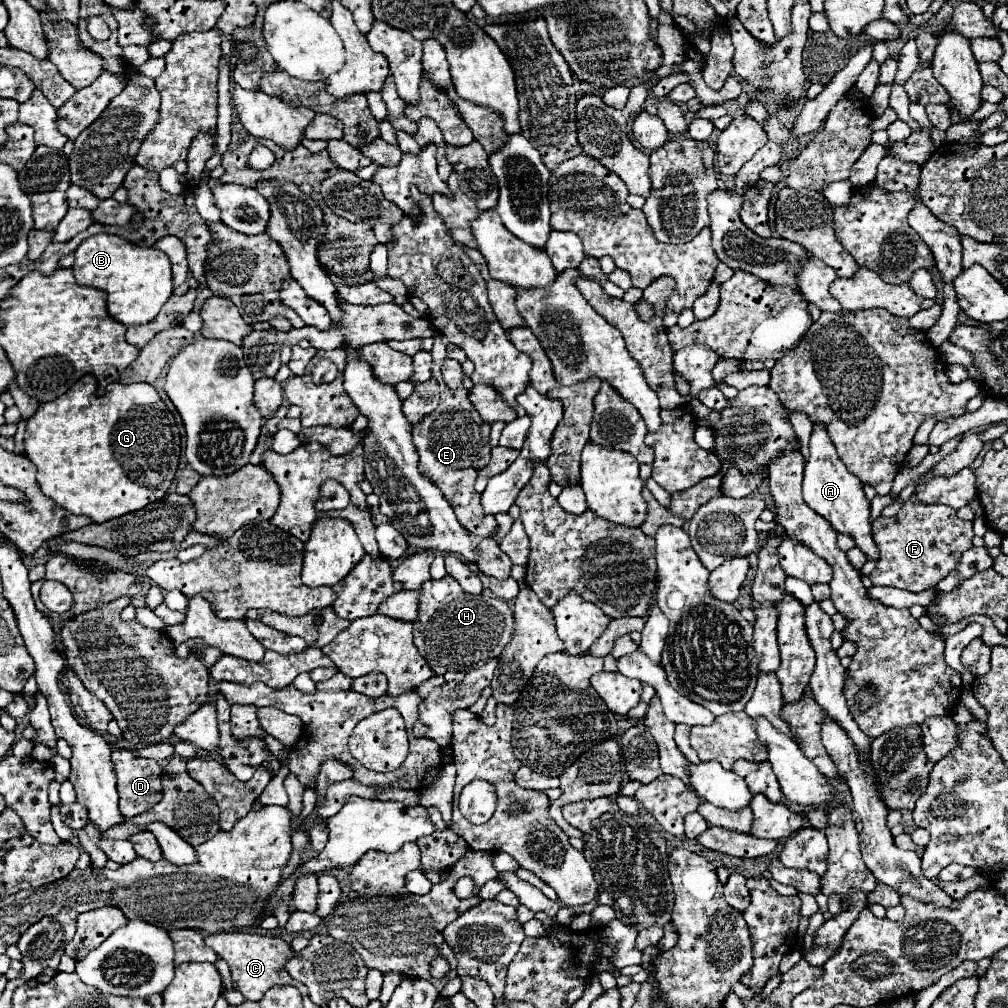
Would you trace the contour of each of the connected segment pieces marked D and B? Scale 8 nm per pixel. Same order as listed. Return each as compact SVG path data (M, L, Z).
M114 750L112 762L118 774L120 812L132 818L150 810L162 798L162 766L156 760L140 758L134 750Z
M102 232L92 238L86 238L74 254L76 262L72 270L76 282L82 286L104 290L108 294L108 314L124 326L136 326L154 320L172 296L170 260L158 248L136 246L122 240L120 236Z

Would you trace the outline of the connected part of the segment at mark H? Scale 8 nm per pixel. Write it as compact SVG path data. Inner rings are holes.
M444 576L442 580L428 580L428 582L424 582L424 586L420 588L418 618L416 618L416 622L414 622L414 644L416 644L416 648L420 650L420 654L424 656L424 660L428 662L428 666L432 668L434 674L446 674L448 670L452 670L452 672L458 672L458 670L468 672L468 670L472 670L472 668L478 668L478 666L486 664L486 662L492 660L492 658L498 658L500 652L504 650L504 646L508 644L508 640L512 638L512 632L514 632L514 618L512 618L512 610L508 608L508 604L506 604L504 600L500 600L500 598L496 598L496 596L486 596L486 594L472 596L472 594L466 594L466 592L460 588L460 584L458 584L452 576Z

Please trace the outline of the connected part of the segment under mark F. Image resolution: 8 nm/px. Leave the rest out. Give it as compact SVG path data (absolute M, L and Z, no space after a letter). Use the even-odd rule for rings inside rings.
M912 494L900 512L892 518L878 518L872 522L874 542L880 550L876 570L870 574L876 586L894 586L908 592L922 592L934 588L960 562L962 552L972 548L972 522L960 520L954 508L942 504L922 504Z

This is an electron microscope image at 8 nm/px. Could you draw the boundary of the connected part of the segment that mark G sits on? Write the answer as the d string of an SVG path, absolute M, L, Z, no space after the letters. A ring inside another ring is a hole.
M80 378L64 396L42 404L36 416L26 422L26 456L38 468L42 492L72 514L90 516L94 522L108 522L128 512L136 512L160 500L170 488L180 460L180 432L174 414L166 408L154 386L120 384L106 386L104 396L96 396L96 380Z

